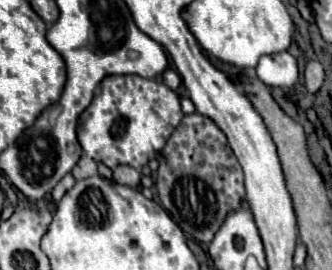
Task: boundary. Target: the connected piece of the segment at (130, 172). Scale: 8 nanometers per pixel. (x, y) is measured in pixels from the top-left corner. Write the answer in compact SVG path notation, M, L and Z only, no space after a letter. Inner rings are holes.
M118 165L114 169L114 177L112 179L116 183L128 185L128 187L138 187L140 185L140 173L134 167L128 167L128 165Z

